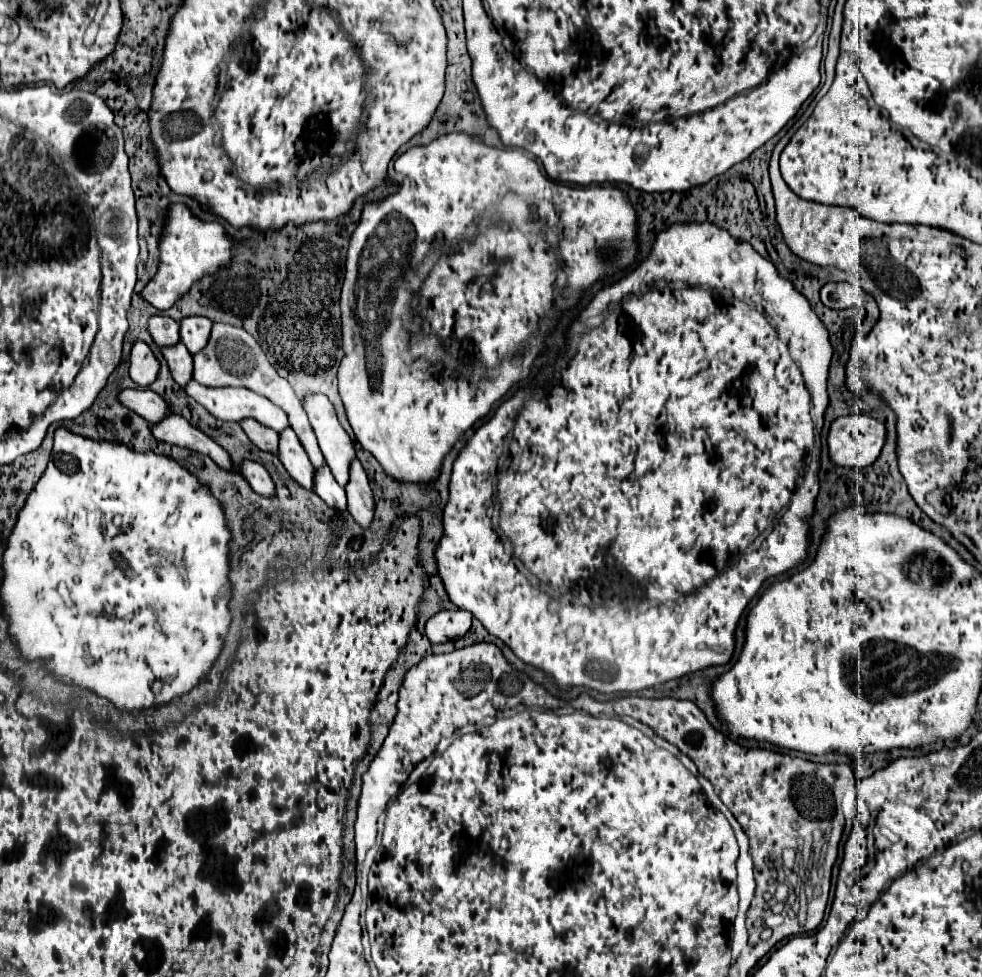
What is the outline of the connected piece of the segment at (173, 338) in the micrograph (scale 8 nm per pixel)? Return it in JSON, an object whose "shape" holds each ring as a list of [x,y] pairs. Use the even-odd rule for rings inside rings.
{"shape":[[[153,316],[149,320],[149,332],[155,340],[157,346],[175,346],[181,342],[179,336],[179,322],[175,322],[173,318],[167,316]]]}

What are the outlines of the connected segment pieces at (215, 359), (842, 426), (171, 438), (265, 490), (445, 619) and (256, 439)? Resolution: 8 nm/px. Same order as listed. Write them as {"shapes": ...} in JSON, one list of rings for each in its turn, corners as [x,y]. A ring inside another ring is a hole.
{"shapes":[[[[213,324],[213,332],[211,332],[211,340],[209,340],[207,348],[203,348],[203,352],[195,354],[193,360],[195,360],[193,378],[199,384],[203,384],[203,386],[243,386],[243,388],[253,390],[255,394],[269,398],[273,404],[281,406],[287,412],[287,416],[291,420],[291,428],[297,432],[303,448],[307,450],[311,462],[315,464],[315,468],[321,468],[325,464],[325,458],[319,452],[315,432],[307,420],[307,414],[303,412],[301,400],[293,392],[291,384],[277,374],[277,370],[267,360],[265,352],[261,350],[257,340],[249,332],[245,332],[243,328],[227,326],[227,324]]],[[[841,416],[827,434],[829,458],[837,466],[867,468],[877,460],[883,444],[885,426],[869,416]]],[[[169,414],[163,422],[153,424],[151,430],[155,432],[157,440],[197,450],[201,454],[211,456],[211,460],[217,466],[221,466],[223,470],[239,472],[239,468],[235,468],[235,464],[231,462],[229,452],[223,446],[219,446],[215,440],[211,440],[207,434],[203,434],[201,430],[197,430],[195,426],[191,426],[185,418],[177,416],[177,414]]],[[[249,460],[249,462],[243,462],[243,464],[241,464],[241,472],[243,472],[245,480],[249,482],[249,486],[251,486],[257,494],[267,496],[267,498],[275,498],[275,484],[273,484],[269,472],[267,472],[261,464],[251,462],[251,460]]],[[[443,610],[427,620],[427,638],[431,644],[463,638],[471,628],[471,612],[467,610]]],[[[243,420],[241,422],[243,430],[247,432],[247,436],[251,438],[251,442],[265,450],[265,452],[271,452],[271,454],[277,454],[277,448],[279,448],[279,432],[259,424],[257,420]]]]}

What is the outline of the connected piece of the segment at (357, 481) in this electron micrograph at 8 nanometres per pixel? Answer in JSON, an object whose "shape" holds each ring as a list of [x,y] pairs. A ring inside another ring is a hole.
{"shape":[[[355,460],[355,464],[351,464],[351,480],[345,486],[345,492],[347,492],[349,512],[351,512],[353,520],[361,528],[369,528],[373,522],[373,514],[375,514],[375,500],[373,500],[373,492],[369,488],[369,478],[359,460]]]}

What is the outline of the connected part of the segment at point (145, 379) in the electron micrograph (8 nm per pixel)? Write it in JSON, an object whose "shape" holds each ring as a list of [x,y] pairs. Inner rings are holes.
{"shape":[[[135,342],[131,348],[131,366],[129,374],[139,386],[149,386],[155,382],[159,374],[159,360],[151,352],[151,348],[145,342]]]}

